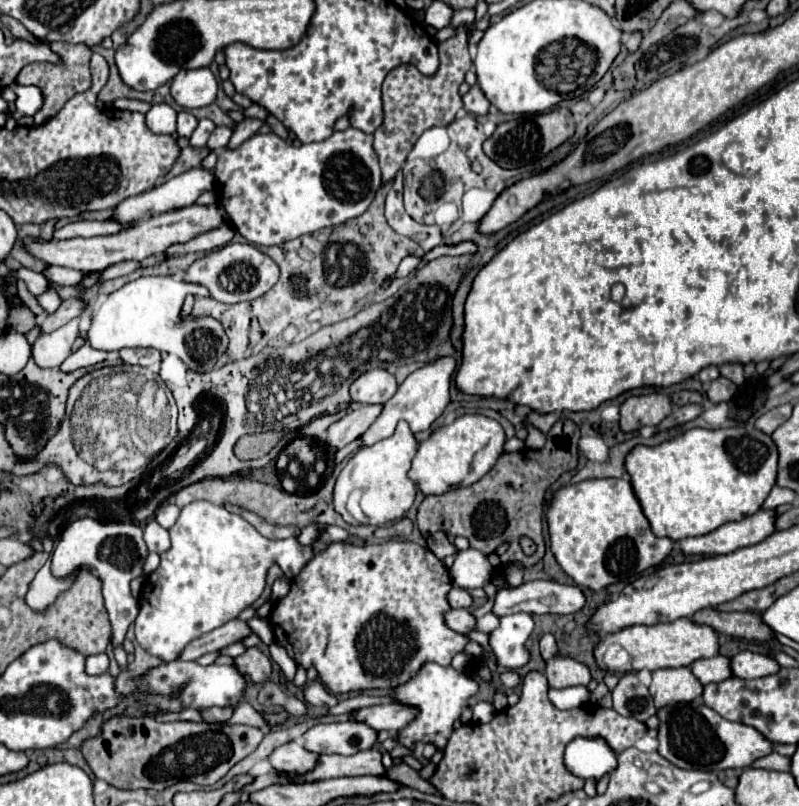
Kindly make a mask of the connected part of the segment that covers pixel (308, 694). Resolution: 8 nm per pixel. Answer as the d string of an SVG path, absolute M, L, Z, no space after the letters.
M320 681L308 683L304 687L304 697L306 697L308 703L312 703L316 707L334 707L334 705L338 705L338 699Z

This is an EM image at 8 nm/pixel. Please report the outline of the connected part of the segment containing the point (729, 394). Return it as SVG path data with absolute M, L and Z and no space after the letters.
M718 377L716 381L710 383L706 395L712 403L722 403L722 401L730 401L736 393L736 385L724 377Z

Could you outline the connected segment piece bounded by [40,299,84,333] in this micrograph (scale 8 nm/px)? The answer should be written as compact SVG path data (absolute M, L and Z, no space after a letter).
M66 299L54 315L48 315L40 325L40 333L52 333L54 329L66 325L70 319L78 317L84 311L84 299Z

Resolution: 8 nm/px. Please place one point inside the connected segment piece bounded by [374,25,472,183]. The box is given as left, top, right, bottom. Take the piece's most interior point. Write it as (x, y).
(413, 103)

